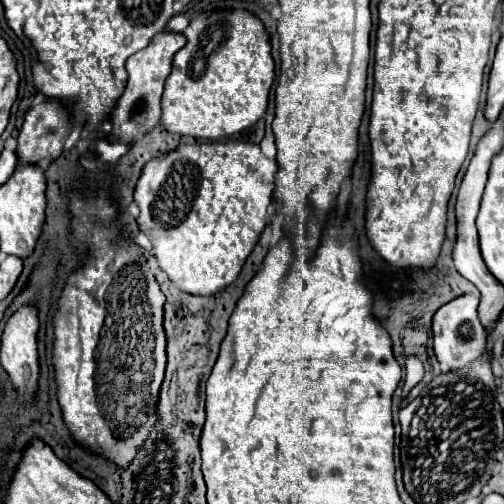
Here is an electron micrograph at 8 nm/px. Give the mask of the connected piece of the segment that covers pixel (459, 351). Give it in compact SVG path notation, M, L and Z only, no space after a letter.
M464 294L448 304L444 304L436 314L434 314L434 354L440 362L440 366L448 372L452 370L462 370L466 366L470 366L474 360L478 360L484 350L486 350L486 336L488 332L484 330L484 326L478 320L478 302L480 302L480 294Z

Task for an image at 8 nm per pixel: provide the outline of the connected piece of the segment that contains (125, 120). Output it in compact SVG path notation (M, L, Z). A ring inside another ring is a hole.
M160 32L152 38L152 42L132 54L126 60L126 88L122 96L118 98L116 106L112 108L108 120L110 120L110 132L108 132L108 142L122 142L122 144L132 144L140 134L148 134L158 122L160 122L160 98L164 90L164 80L170 74L172 68L172 58L174 54L186 44L186 38L182 34L174 32Z

